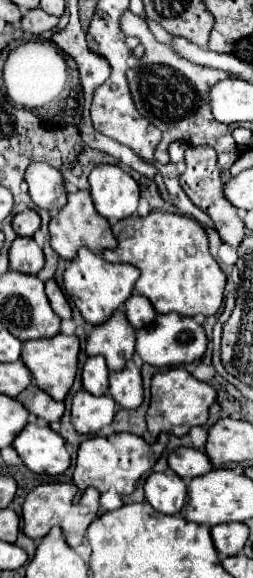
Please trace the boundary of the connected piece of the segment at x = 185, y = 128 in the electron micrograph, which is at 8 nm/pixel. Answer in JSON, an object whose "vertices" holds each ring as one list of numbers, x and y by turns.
{"vertices":[[169,46,169,52,161,52,159,62,155,62,155,64,151,64,151,62,153,62,153,58,149,60,147,50,145,50,145,56,139,60,139,66,131,68,127,72,127,80,129,80,131,96,133,96,137,110,163,132,163,140,157,146,155,160,161,164,167,164,169,162,167,148,175,140,191,144,191,146,211,146,217,154,234,150,237,144,233,142,231,133,233,126,221,124,213,118,207,96,209,96,213,84,217,84,219,80,225,80,225,78,235,78,235,76,221,72,217,68,193,64,187,58,179,56,171,46]]}

